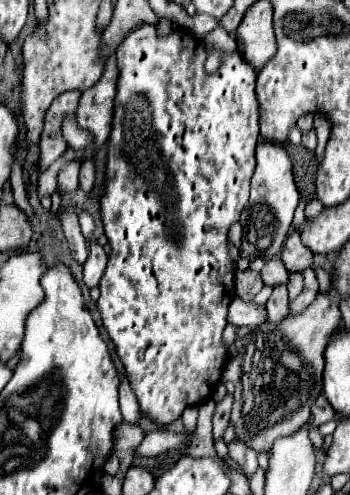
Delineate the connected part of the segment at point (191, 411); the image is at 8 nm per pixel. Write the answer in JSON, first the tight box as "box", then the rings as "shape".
{"box":[182,406,198,432],"shape":[[[192,406],[192,408],[186,408],[184,414],[182,414],[182,422],[184,422],[184,428],[188,432],[192,432],[196,428],[196,420],[198,420],[198,408]]]}

